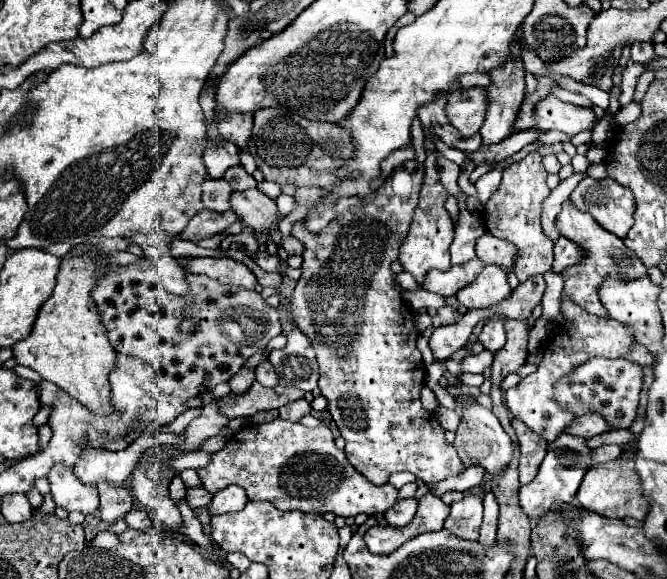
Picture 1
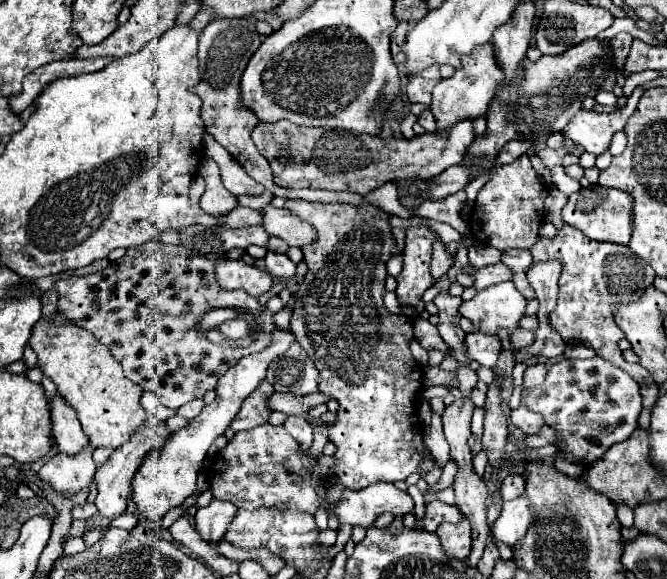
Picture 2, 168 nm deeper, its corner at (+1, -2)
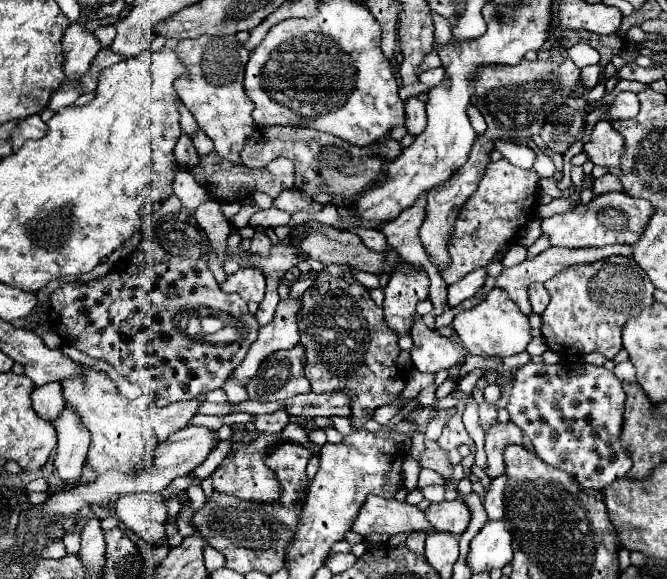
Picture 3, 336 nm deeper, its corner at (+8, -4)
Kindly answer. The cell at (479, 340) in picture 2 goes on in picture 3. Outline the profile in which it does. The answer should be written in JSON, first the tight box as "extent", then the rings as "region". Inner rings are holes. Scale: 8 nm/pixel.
{"extent":[410,320,470,374],"region":[[[422,320],[412,324],[412,338],[414,346],[410,354],[414,368],[420,372],[434,374],[442,368],[452,368],[454,364],[460,364],[470,356],[470,352],[462,344],[440,336],[436,330],[430,330]]]}

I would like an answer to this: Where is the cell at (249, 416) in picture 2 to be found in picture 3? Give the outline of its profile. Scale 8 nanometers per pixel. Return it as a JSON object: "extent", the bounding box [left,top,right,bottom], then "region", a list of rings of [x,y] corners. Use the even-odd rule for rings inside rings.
{"extent":[254,410,290,434],"region":[[[276,410],[272,414],[254,416],[254,426],[256,426],[256,430],[266,432],[266,434],[280,434],[282,428],[288,424],[288,420],[290,420],[290,416],[284,410]]]}

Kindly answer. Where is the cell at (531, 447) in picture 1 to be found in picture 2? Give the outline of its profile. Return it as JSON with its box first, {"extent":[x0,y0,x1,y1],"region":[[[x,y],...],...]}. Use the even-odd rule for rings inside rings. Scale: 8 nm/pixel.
{"extent":[501,474,525,500],"region":[[[509,474],[509,476],[505,476],[505,480],[501,484],[503,500],[519,498],[523,492],[525,492],[525,478],[521,474]]]}

